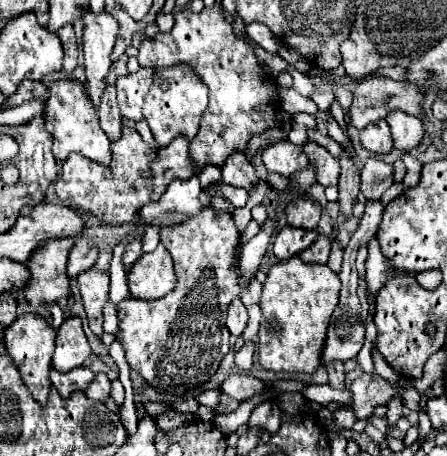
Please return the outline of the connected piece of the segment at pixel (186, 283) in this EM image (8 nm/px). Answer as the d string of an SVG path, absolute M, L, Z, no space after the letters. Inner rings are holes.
M204 207L198 215L178 225L162 227L160 243L174 259L178 283L174 291L156 301L132 297L120 301L118 339L124 343L126 361L132 369L140 371L152 387L158 391L176 387L192 389L206 383L230 351L226 311L230 301L240 295L236 281L236 247L240 247L240 233L230 213L216 213L212 207ZM190 317L200 317L200 325Z

